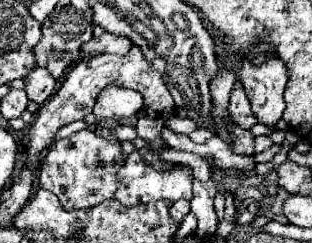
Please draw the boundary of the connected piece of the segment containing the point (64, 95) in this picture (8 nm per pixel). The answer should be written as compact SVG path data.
M132 46L131 52L127 52L125 56L93 56L93 58L79 60L79 64L75 64L75 68L71 68L67 72L67 76L63 78L59 90L49 100L45 100L43 106L39 106L37 118L33 120L33 124L29 128L29 148L27 148L25 168L33 170L33 174L35 174L31 196L39 190L41 152L53 144L53 138L55 138L59 128L63 128L63 126L67 126L75 120L83 120L87 114L91 114L101 90L105 86L111 86L111 84L121 86L121 88L131 88L131 90L139 92L145 100L143 108L147 108L147 110L153 110L157 114L175 110L171 92L167 90L161 74L149 66L149 62L145 60L145 56L143 56L143 52L138 46Z

